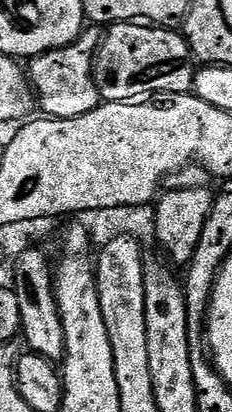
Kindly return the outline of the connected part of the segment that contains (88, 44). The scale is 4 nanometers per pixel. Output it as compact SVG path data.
M89 25L71 45L45 51L32 56L27 63L29 82L35 92L36 102L46 116L54 119L83 117L91 109L101 106L103 100L93 72L93 61L101 47L103 31L100 26Z

